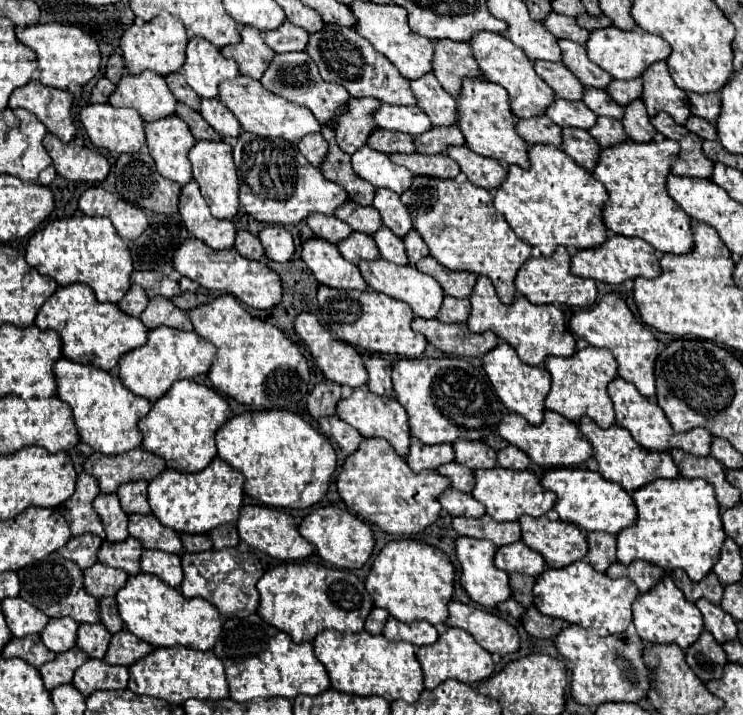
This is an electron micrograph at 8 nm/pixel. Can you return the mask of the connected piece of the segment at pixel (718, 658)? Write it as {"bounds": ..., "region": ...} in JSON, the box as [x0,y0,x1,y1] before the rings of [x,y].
{"bounds":[685,631,727,681],"region":[[[703,631],[699,639],[685,651],[687,665],[695,671],[695,675],[703,681],[717,679],[723,675],[723,665],[727,663],[727,655],[723,647],[711,637],[709,631]]]}

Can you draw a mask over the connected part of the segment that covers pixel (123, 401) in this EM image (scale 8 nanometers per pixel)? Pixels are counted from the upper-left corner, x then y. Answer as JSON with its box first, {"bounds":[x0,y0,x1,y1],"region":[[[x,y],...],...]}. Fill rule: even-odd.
{"bounds":[53,357,151,455],"region":[[[61,357],[53,365],[53,377],[57,383],[57,397],[63,399],[73,411],[73,421],[79,431],[79,439],[87,443],[93,451],[103,455],[121,455],[141,445],[141,433],[137,423],[151,409],[151,403],[135,393],[131,393],[119,377],[93,367],[81,365],[71,359]]]}

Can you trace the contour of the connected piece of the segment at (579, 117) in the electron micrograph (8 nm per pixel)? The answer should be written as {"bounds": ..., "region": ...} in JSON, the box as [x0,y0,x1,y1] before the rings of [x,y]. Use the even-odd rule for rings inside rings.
{"bounds":[545,99,597,129],"region":[[[555,99],[545,109],[545,115],[559,127],[589,129],[597,121],[597,115],[583,101],[567,101],[567,99]]]}

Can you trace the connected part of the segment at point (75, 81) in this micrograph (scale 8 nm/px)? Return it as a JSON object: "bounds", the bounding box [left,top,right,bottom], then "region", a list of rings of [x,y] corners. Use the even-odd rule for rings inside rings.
{"bounds":[17,23,101,89],"region":[[[43,23],[43,25],[29,25],[23,31],[17,31],[17,39],[35,51],[37,55],[37,71],[39,81],[49,87],[67,89],[69,85],[85,85],[89,79],[95,77],[101,65],[101,53],[93,37],[85,31],[77,29],[75,25],[63,23]]]}

